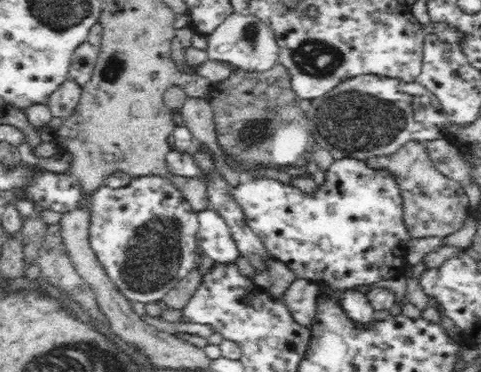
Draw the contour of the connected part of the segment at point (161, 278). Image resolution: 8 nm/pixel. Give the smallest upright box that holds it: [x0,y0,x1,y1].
[90,175,200,303]

